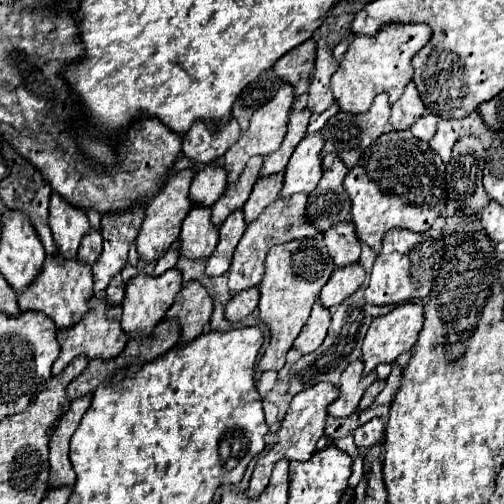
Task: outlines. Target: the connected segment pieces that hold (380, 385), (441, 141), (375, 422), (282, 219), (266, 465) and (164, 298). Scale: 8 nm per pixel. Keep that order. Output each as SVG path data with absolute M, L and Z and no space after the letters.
M375 380L367 390L365 390L365 396L361 398L361 404L357 408L357 412L363 412L365 408L369 408L369 404L373 404L373 400L377 398L377 394L385 388L385 380Z
M441 120L439 126L437 126L437 134L433 136L433 140L429 142L429 146L441 156L441 160L447 164L449 158L451 158L451 150L455 146L457 138L455 138L455 132L451 128L451 122L449 120Z
M373 418L367 424L363 424L361 428L355 428L353 438L355 438L355 444L359 446L361 454L365 454L367 448L371 448L375 442L383 442L383 422L381 422L381 418Z
M295 194L289 200L275 200L273 204L269 204L261 212L261 216L255 222L251 222L247 226L245 234L241 236L241 240L239 240L235 252L233 252L233 262L231 262L231 268L227 272L231 296L235 296L237 292L243 292L243 290L249 290L249 288L253 288L253 286L257 286L261 282L263 270L265 270L263 262L265 262L265 256L267 256L271 246L319 234L319 230L315 230L305 218L307 216L305 214L305 204L307 204L305 194Z
M315 384L313 388L305 390L305 392L299 392L289 410L287 410L287 416L283 418L281 422L281 428L279 428L279 438L277 438L277 444L257 460L255 464L255 470L253 470L253 476L251 476L251 482L249 482L249 488L247 488L247 498L257 498L269 484L269 478L271 478L271 470L273 466L285 458L285 460L309 460L315 452L315 444L317 440L323 436L323 430L325 430L325 418L327 418L327 406L337 400L339 396L339 390L331 384Z
M171 268L169 272L161 276L145 276L137 274L127 282L125 288L125 298L123 298L123 318L121 318L121 328L123 332L133 338L133 336L147 336L147 332L153 332L153 328L161 322L169 306L173 304L173 298L181 290L181 272L177 268Z

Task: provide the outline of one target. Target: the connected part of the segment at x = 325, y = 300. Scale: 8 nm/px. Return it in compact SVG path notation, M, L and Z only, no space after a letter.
M357 262L343 268L335 268L333 276L321 290L321 296L317 298L317 302L331 310L337 304L341 304L349 294L353 294L363 284L363 280L365 280L365 270Z

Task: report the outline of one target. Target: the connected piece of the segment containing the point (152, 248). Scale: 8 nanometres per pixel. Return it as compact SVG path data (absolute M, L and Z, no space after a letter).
M189 170L171 174L169 180L165 182L163 190L145 208L145 220L143 220L141 230L137 234L139 260L143 260L143 262L155 262L155 260L159 260L167 252L167 248L177 240L179 230L181 230L181 222L185 220L187 212L191 210L189 184L191 184L191 172Z

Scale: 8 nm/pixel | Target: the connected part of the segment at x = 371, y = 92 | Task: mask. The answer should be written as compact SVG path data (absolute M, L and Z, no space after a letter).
M391 24L385 26L377 36L355 36L337 72L331 76L331 90L339 108L349 114L365 114L373 98L381 92L389 94L391 104L399 100L403 88L413 78L411 58L429 42L429 38L431 28L427 24Z

